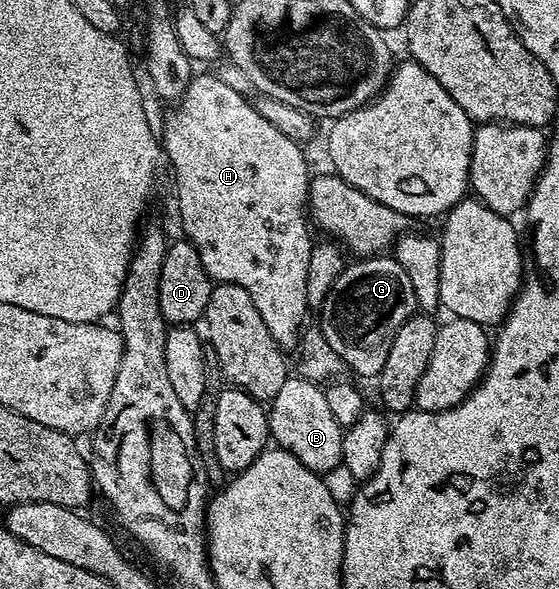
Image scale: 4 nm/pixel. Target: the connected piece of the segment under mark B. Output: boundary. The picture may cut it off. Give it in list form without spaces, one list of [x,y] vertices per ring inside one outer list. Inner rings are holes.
[[[291,375],[279,387],[279,395],[275,395],[267,409],[269,415],[269,436],[280,448],[287,450],[303,467],[313,473],[322,475],[332,471],[337,465],[342,464],[341,448],[343,447],[343,427],[339,419],[335,419],[331,406],[327,404],[325,389],[316,381],[308,381],[302,377]]]

